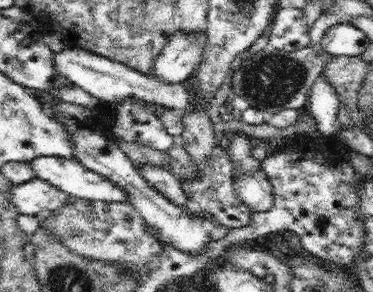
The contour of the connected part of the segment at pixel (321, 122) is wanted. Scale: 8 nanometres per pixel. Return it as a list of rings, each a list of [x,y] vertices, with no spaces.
[[[321,72],[311,86],[307,106],[316,121],[317,129],[323,137],[332,137],[341,130],[337,122],[339,94]]]

